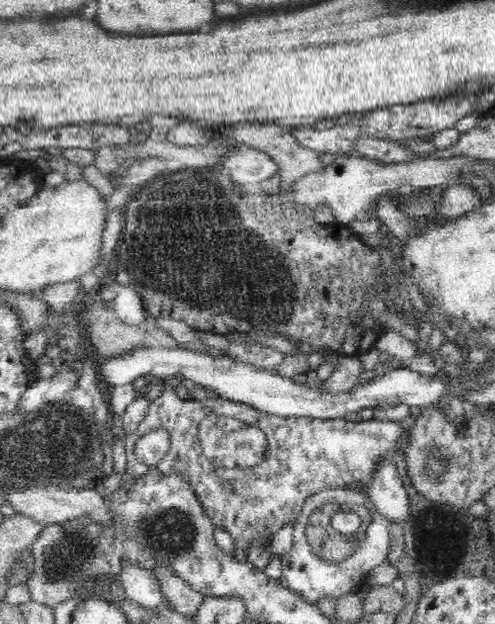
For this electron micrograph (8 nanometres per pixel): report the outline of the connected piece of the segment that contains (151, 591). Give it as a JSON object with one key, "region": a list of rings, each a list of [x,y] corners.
{"region":[[[128,562],[120,570],[118,578],[125,596],[146,608],[154,608],[164,599],[161,584],[152,569]]]}

